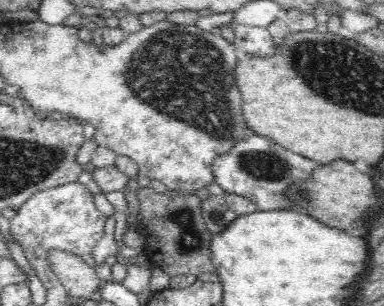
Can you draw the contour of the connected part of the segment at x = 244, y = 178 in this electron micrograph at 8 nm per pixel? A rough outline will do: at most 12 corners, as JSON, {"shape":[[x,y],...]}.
{"shape":[[260,134],[212,162],[216,183],[259,211],[288,209],[284,190],[319,162]]}

